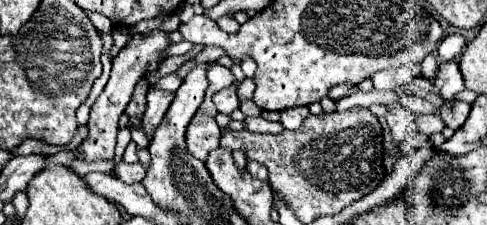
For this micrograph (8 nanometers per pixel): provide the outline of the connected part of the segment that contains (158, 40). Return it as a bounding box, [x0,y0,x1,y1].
[80,29,170,161]

